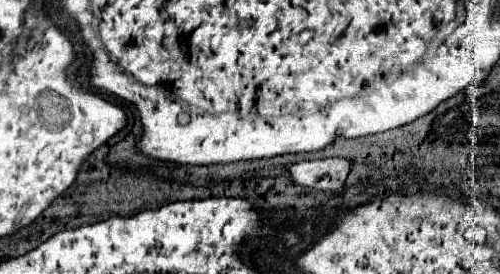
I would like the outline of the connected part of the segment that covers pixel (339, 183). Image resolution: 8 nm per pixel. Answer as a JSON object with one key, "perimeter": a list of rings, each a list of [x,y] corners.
{"perimeter":[[[344,158],[306,160],[306,162],[290,164],[286,170],[290,178],[300,186],[342,192],[346,176],[350,172],[350,162]]]}

